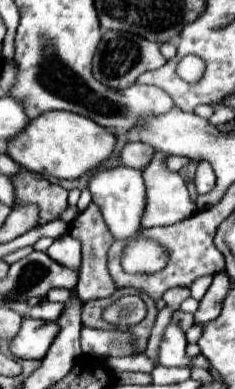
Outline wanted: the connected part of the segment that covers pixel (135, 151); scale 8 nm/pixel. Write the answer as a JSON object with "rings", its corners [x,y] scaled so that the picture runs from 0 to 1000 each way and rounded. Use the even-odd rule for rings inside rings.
{"rings":[[[545,365],[519,380],[519,422],[579,437],[613,437],[638,422],[647,396],[655,396],[647,375],[621,375],[604,365]]]}

